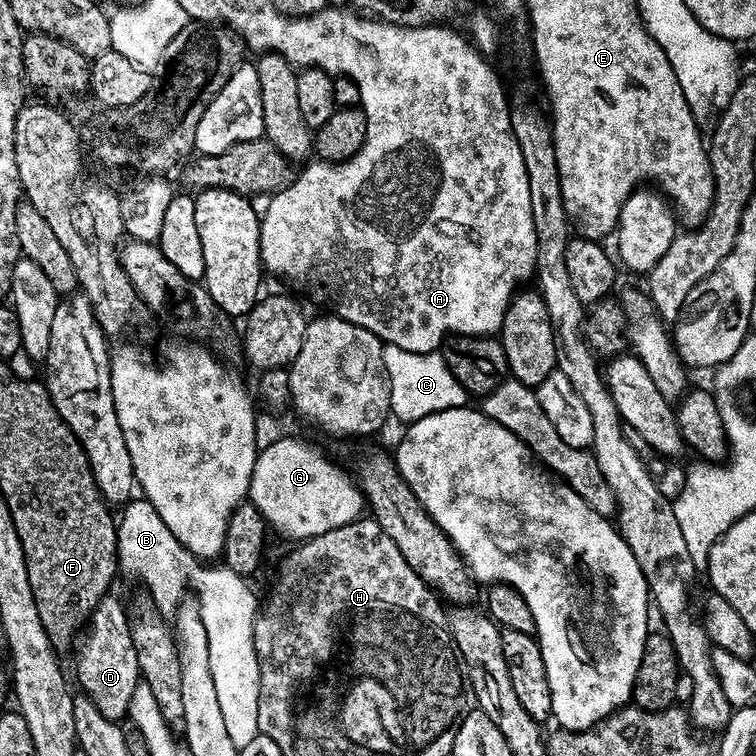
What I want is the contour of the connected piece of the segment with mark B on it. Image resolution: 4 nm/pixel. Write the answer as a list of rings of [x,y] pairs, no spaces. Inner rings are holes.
[[[133,498],[123,505],[121,516],[118,516],[116,525],[116,555],[118,568],[121,573],[129,572],[141,580],[152,601],[156,603],[156,609],[165,614],[175,613],[181,600],[185,598],[184,587],[188,584],[188,574],[191,584],[196,587],[195,593],[201,601],[201,608],[205,618],[209,636],[209,660],[210,670],[213,672],[214,687],[218,694],[218,703],[222,708],[226,730],[230,739],[238,749],[242,750],[259,735],[258,732],[258,698],[260,697],[260,667],[258,666],[257,654],[253,644],[253,622],[256,620],[258,611],[258,596],[250,590],[245,577],[235,574],[228,567],[220,564],[216,566],[203,566],[194,564],[189,572],[184,569],[180,556],[185,555],[184,547],[170,534],[170,526],[158,518],[158,510],[149,500]]]

